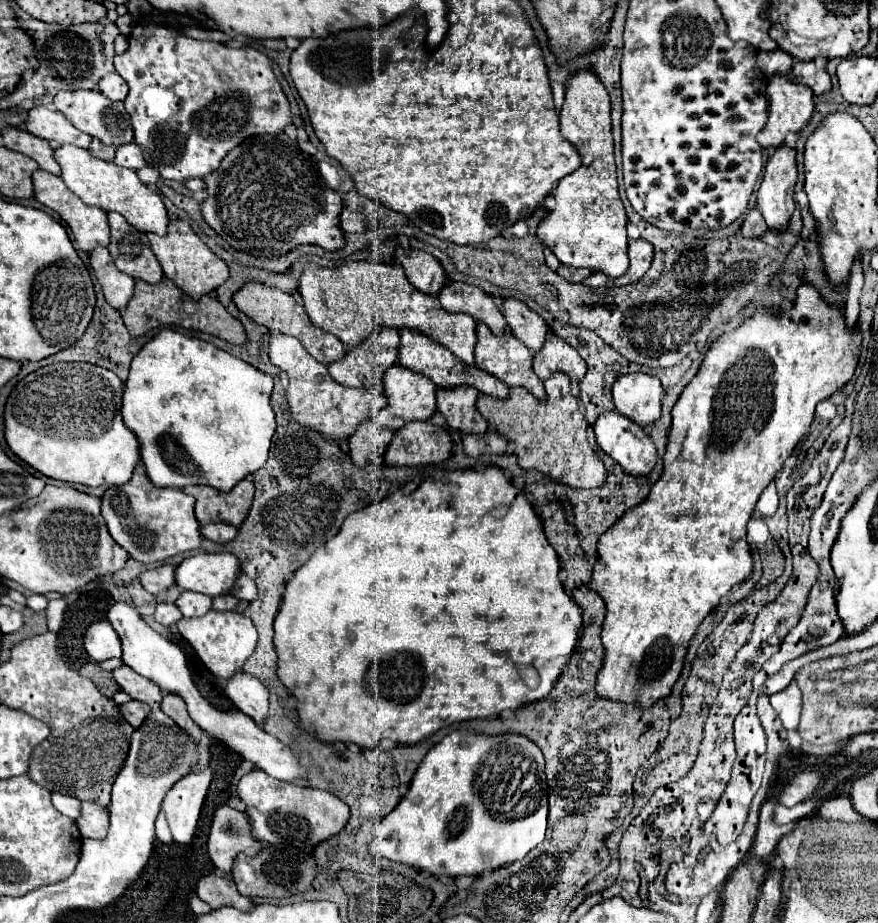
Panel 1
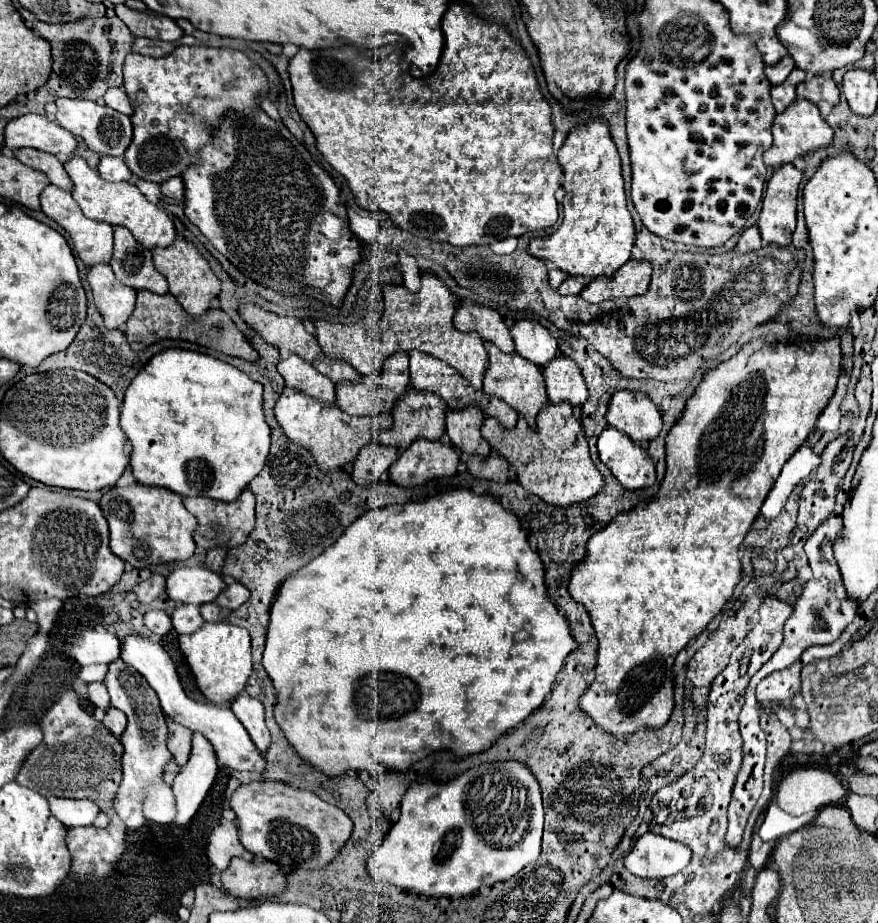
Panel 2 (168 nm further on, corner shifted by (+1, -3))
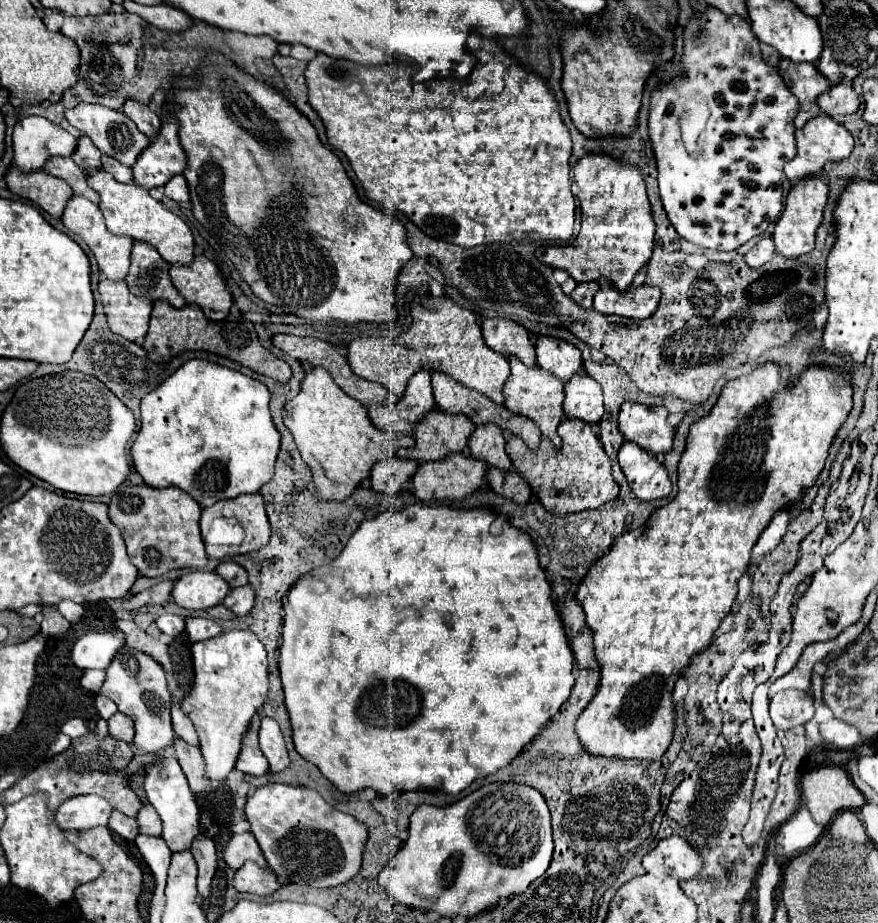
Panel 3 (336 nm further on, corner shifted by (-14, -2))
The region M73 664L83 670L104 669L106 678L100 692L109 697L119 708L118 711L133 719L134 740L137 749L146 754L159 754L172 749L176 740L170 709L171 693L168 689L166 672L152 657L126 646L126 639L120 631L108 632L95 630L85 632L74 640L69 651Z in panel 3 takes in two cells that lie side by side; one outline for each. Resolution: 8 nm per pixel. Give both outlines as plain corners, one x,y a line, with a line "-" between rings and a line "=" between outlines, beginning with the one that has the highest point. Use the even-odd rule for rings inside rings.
92,630
76,638
69,653
76,667
107,670
123,646
126,646
126,639
120,631
=
123,646
106,670
106,678
99,692
114,701
120,713
133,719
135,732
132,743
146,754
157,755
164,750
172,749
176,740
170,714
171,693
165,674
162,666
149,655

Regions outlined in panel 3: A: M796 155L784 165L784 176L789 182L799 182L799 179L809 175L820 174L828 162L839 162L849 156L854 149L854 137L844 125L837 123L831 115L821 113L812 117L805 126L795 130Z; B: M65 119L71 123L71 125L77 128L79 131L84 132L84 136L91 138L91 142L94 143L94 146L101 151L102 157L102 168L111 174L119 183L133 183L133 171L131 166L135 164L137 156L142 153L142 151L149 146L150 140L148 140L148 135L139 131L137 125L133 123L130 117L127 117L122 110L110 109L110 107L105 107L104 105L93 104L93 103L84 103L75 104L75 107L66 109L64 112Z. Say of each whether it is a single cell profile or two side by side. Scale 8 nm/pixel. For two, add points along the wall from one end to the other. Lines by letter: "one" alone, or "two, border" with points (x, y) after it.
A: one
B: two, border (102, 154), (112, 156), (130, 166)

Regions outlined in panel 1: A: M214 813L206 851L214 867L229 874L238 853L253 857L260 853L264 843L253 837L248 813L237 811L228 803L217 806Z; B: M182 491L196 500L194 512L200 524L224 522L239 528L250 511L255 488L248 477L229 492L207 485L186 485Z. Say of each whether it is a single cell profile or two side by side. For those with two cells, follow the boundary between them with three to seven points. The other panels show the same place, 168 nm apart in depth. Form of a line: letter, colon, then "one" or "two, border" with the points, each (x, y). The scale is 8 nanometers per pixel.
A: one
B: one

